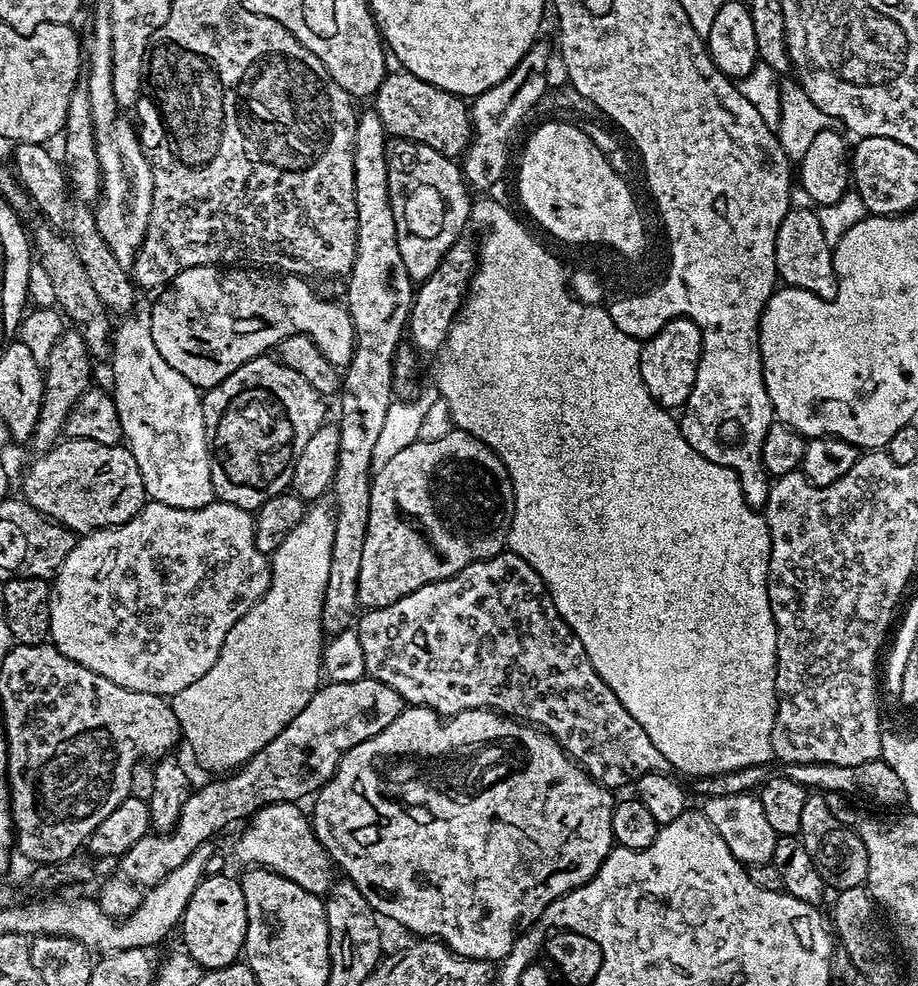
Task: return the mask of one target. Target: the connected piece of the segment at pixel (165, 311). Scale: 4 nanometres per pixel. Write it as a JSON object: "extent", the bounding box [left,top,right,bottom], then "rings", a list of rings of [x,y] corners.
{"extent":[150,266,356,390],"rings":[[[194,266],[190,270],[182,270],[178,273],[171,284],[167,285],[159,293],[160,301],[153,308],[150,308],[152,318],[152,337],[154,338],[154,346],[158,346],[158,354],[162,354],[162,358],[166,358],[166,362],[174,370],[178,370],[178,374],[182,374],[191,384],[196,385],[201,390],[213,388],[216,384],[220,384],[230,374],[234,374],[234,370],[238,370],[238,366],[245,364],[247,360],[254,359],[255,356],[265,355],[269,350],[275,349],[288,336],[311,336],[313,342],[318,346],[318,350],[322,350],[322,354],[326,354],[326,358],[332,364],[337,366],[346,366],[350,362],[350,358],[354,354],[354,346],[356,345],[356,335],[354,334],[354,326],[352,319],[348,313],[347,307],[343,303],[335,304],[332,300],[319,300],[316,292],[311,288],[307,279],[294,276],[291,274],[268,274],[272,276],[263,276],[260,270],[245,270],[240,266]]]}

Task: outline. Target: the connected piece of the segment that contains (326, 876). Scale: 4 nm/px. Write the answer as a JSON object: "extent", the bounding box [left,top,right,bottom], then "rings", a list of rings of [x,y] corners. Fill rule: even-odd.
{"extent":[236,802,334,898],"rings":[[[285,802],[258,809],[243,825],[244,833],[236,844],[236,852],[245,860],[245,865],[269,868],[290,878],[290,882],[298,882],[302,890],[324,898],[334,883],[334,865],[314,834],[309,813],[300,807],[296,802]]]}

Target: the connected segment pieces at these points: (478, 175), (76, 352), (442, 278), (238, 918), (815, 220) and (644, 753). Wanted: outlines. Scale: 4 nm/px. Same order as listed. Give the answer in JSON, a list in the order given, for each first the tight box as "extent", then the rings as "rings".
[{"extent":[462,42,550,194],"rings":[[[537,42],[518,62],[518,66],[512,68],[512,73],[505,76],[502,82],[498,82],[490,90],[486,90],[480,96],[471,101],[472,113],[472,141],[468,143],[462,157],[462,171],[464,180],[469,189],[480,191],[484,194],[487,188],[492,188],[504,176],[508,168],[508,143],[516,132],[516,127],[524,120],[524,115],[539,102],[545,99],[549,91],[546,74],[546,58],[550,55],[550,48],[543,42]]]},{"extent":[30,330,94,453],"rings":[[[75,330],[61,332],[54,350],[50,350],[47,364],[43,365],[42,368],[44,401],[38,414],[36,431],[33,432],[30,441],[31,447],[36,447],[37,453],[47,452],[53,444],[61,439],[64,423],[74,406],[74,402],[78,402],[78,398],[82,398],[82,394],[93,383],[92,367],[94,367],[94,361],[89,356],[86,342],[82,342],[80,335]]]},{"extent":[407,239,478,353],"rings":[[[457,239],[445,251],[444,261],[415,289],[412,298],[412,312],[408,315],[407,339],[412,339],[411,347],[417,353],[439,353],[444,343],[448,340],[448,332],[452,328],[452,322],[460,314],[464,306],[468,289],[472,287],[472,276],[476,273],[478,252],[468,240]]]},{"extent":[178,874,246,970],"rings":[[[231,874],[204,876],[185,908],[178,932],[184,935],[183,951],[204,970],[225,968],[241,959],[246,938],[246,898],[239,879]]]},{"extent":[774,207,840,300],"rings":[[[789,207],[786,218],[782,218],[782,226],[778,226],[774,242],[777,277],[787,287],[797,288],[799,292],[809,292],[823,300],[835,300],[840,284],[836,280],[832,249],[833,245],[826,242],[826,234],[822,234],[820,218],[815,211]]]},{"extent":[354,550,670,790],"rings":[[[510,550],[502,551],[494,558],[474,562],[470,566],[458,570],[458,574],[454,574],[450,578],[430,582],[426,586],[398,598],[398,602],[390,602],[390,606],[367,609],[359,617],[354,629],[361,640],[362,650],[365,651],[367,675],[373,680],[390,686],[390,690],[398,690],[405,705],[430,708],[433,712],[440,713],[444,718],[456,716],[460,712],[475,708],[491,708],[492,711],[500,712],[503,716],[510,716],[513,720],[533,725],[549,732],[564,747],[566,755],[572,757],[588,773],[588,777],[595,784],[601,784],[609,790],[624,788],[627,784],[628,787],[635,785],[636,780],[642,778],[642,774],[669,771],[670,765],[668,759],[662,754],[662,750],[658,750],[658,746],[654,746],[654,742],[650,742],[650,734],[646,734],[646,730],[642,730],[642,726],[638,726],[638,722],[634,722],[630,710],[626,710],[626,706],[622,706],[622,702],[618,702],[618,694],[614,694],[614,690],[610,690],[610,686],[606,686],[606,682],[598,674],[598,670],[594,670],[582,642],[578,642],[574,630],[570,630],[570,626],[564,621],[562,614],[558,614],[542,577],[527,562],[515,556]]]}]

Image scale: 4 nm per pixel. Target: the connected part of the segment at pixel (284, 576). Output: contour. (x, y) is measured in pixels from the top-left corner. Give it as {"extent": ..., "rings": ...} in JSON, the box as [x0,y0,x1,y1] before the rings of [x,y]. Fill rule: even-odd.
{"extent":[170,506,336,774],"rings":[[[312,506],[305,511],[302,522],[298,522],[298,526],[294,526],[294,530],[290,530],[290,534],[286,534],[282,546],[278,546],[278,550],[271,553],[272,577],[266,594],[253,608],[246,610],[246,614],[242,614],[238,618],[238,622],[234,622],[234,626],[230,626],[230,634],[226,634],[226,642],[222,642],[222,650],[218,654],[214,666],[210,666],[210,670],[206,670],[206,674],[202,674],[202,678],[198,678],[198,682],[190,682],[190,686],[186,686],[186,690],[178,690],[178,694],[171,697],[170,703],[180,723],[183,739],[186,744],[188,740],[189,746],[192,747],[192,756],[196,759],[197,766],[212,772],[208,774],[231,773],[251,756],[258,754],[258,750],[262,750],[262,746],[266,746],[266,742],[270,742],[274,738],[278,738],[278,734],[282,734],[284,727],[300,713],[302,706],[306,706],[306,702],[310,702],[316,689],[321,687],[322,639],[320,640],[320,636],[322,637],[322,629],[320,619],[322,618],[322,594],[326,594],[326,578],[330,578],[330,550],[334,546],[334,522],[336,518],[329,509],[327,512],[324,508],[316,507],[320,506]]]}

